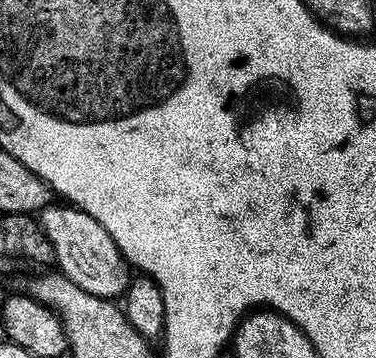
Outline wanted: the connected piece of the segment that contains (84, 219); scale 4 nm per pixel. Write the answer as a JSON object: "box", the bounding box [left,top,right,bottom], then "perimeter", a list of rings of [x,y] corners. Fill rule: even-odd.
{"box":[38,203,130,300],"perimeter":[[[52,203],[38,215],[44,235],[54,245],[55,264],[59,272],[80,289],[85,289],[86,293],[110,300],[123,296],[130,284],[130,268],[110,233],[85,211],[62,206],[60,203]]]}

